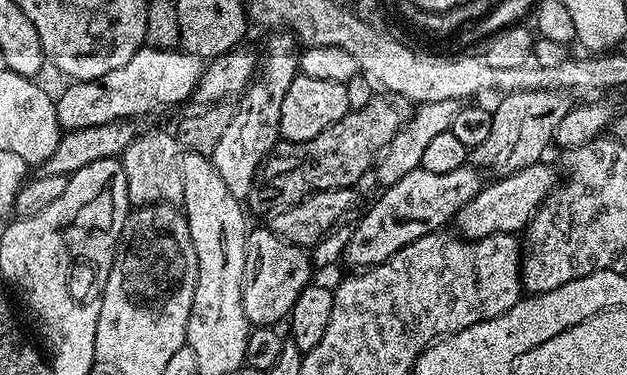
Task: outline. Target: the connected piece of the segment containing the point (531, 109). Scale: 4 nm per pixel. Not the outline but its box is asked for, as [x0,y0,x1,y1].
[469,89,573,177]

